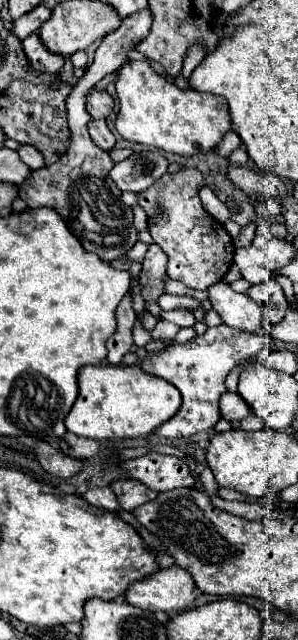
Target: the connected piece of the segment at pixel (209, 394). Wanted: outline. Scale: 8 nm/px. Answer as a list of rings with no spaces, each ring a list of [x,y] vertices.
[[[225,324],[207,328],[203,336],[193,338],[185,344],[173,344],[165,352],[149,354],[149,358],[141,364],[141,368],[149,374],[161,376],[167,382],[171,382],[181,392],[181,406],[173,418],[163,422],[155,434],[161,438],[179,438],[181,436],[193,436],[203,430],[213,428],[219,420],[219,396],[227,392],[225,378],[229,370],[239,366],[239,362],[259,354],[267,344],[271,344],[269,334],[243,334],[235,328],[229,328]]]

